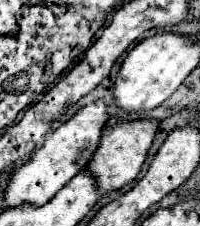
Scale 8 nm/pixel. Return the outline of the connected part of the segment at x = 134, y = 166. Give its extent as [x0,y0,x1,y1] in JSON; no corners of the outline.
[86,117,160,195]

